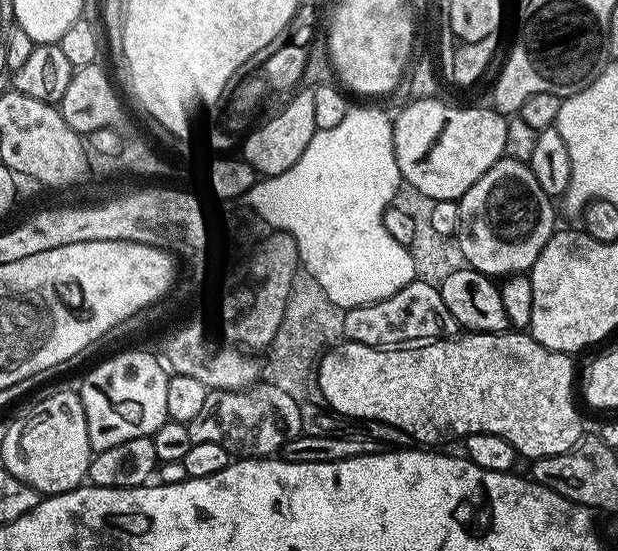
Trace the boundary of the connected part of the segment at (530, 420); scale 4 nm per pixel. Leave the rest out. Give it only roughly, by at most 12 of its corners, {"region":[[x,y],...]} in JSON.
{"region":[[521,329],[341,341],[315,387],[421,445],[583,434],[575,371]]}

